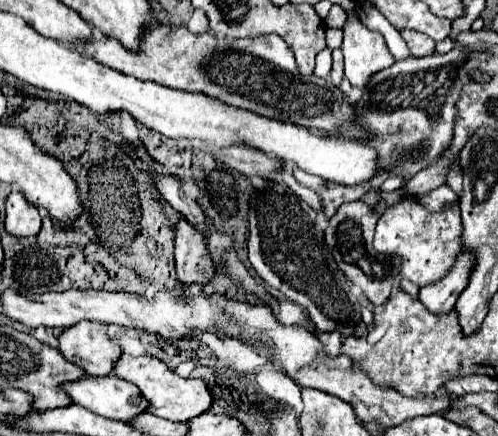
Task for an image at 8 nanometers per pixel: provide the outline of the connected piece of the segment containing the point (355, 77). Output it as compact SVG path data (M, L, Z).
M347 19L341 51L345 55L345 75L353 87L365 87L371 75L395 63L381 33L369 31L359 19Z

